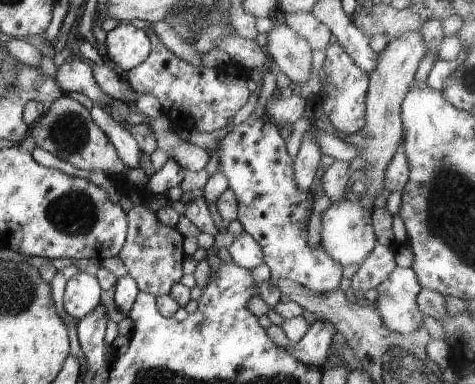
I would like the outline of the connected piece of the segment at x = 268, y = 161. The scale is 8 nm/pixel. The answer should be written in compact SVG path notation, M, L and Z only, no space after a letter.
M296 95L287 98L270 97L264 106L263 115L252 112L247 120L234 126L233 130L218 142L218 148L212 154L219 155L218 171L228 178L228 189L234 192L238 201L237 219L242 224L243 231L253 236L261 246L263 262L270 268L271 278L291 280L314 292L334 292L339 289L343 266L326 254L321 243L316 247L308 245L307 225L312 214L312 197L308 191L303 192L298 188L294 180L293 158L290 158L286 150L286 142L280 135L282 126L292 122L295 115L307 108L307 100Z

